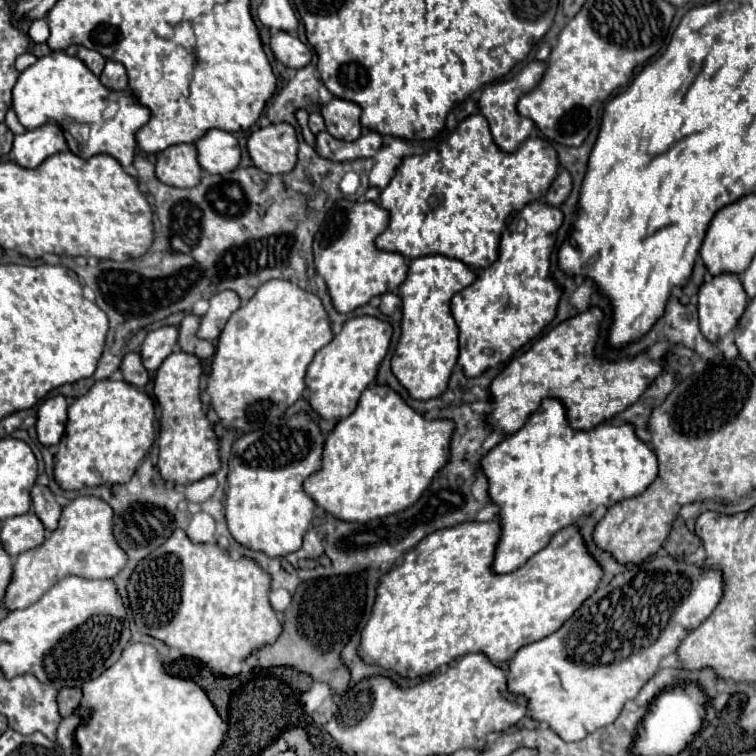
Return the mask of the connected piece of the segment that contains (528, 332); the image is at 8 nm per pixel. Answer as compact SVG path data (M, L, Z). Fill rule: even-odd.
M528 203L502 231L498 259L478 273L476 281L456 293L450 303L458 325L458 365L466 377L478 377L488 367L498 367L534 339L554 319L560 289L550 279L550 253L554 233L562 225L562 211L544 203Z

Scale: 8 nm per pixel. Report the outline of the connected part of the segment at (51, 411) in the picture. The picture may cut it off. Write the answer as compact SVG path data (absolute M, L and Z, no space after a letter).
M62 395L46 399L38 409L36 435L38 441L46 447L58 445L66 429L66 399Z

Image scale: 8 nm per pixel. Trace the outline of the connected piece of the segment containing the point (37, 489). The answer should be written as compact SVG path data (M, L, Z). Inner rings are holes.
M34 485L32 491L30 491L30 497L32 497L32 513L42 521L42 525L48 531L54 531L56 525L58 525L62 509L54 501L50 489L42 487L42 485Z

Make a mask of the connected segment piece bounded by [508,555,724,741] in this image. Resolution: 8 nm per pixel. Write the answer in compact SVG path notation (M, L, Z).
M666 555L666 557L652 557L652 559L644 561L642 565L630 565L630 567L626 567L624 573L616 575L608 585L598 587L594 591L594 595L590 595L558 631L554 631L552 635L548 635L548 637L544 637L540 641L534 641L530 645L524 645L522 649L516 651L516 655L514 655L514 659L510 661L510 667L508 667L508 691L514 693L514 695L524 695L528 699L528 705L526 705L528 707L528 715L534 721L548 723L550 729L560 739L564 739L564 741L580 741L588 733L592 733L592 731L596 731L600 727L606 727L606 725L614 723L614 719L620 715L624 703L628 699L634 699L640 693L642 685L656 673L660 659L666 657L666 655L670 655L670 653L674 653L676 651L676 645L680 645L680 641L692 629L696 629L708 617L708 613L712 613L712 609L720 601L722 587L724 587L724 583L722 583L722 573L720 571L712 571L712 569L710 571L702 571L700 565L692 565L692 563L686 563L682 559L672 559L670 555Z

